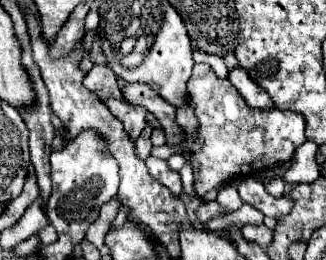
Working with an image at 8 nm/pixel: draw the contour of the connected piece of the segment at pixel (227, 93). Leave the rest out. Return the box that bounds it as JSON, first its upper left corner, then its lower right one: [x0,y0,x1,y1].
[188,63,306,197]

